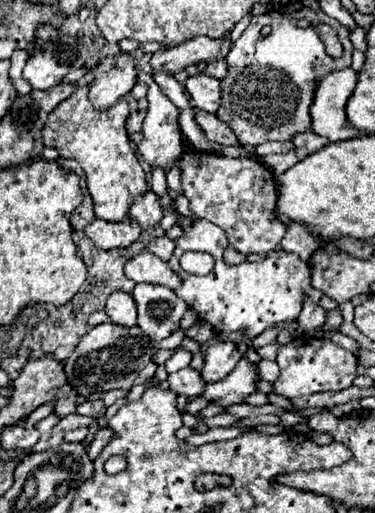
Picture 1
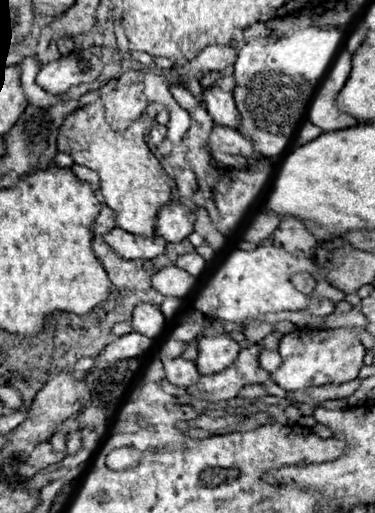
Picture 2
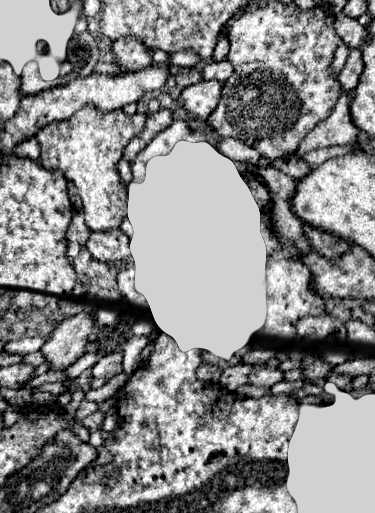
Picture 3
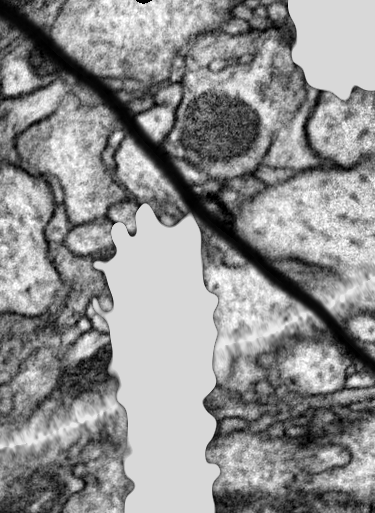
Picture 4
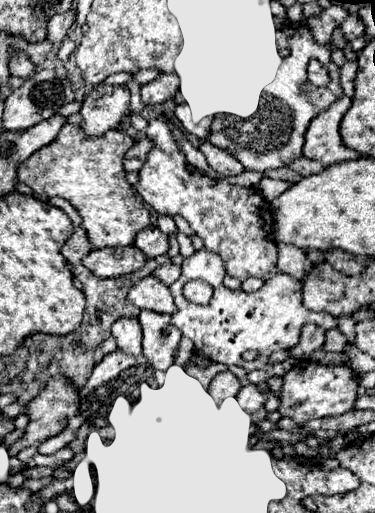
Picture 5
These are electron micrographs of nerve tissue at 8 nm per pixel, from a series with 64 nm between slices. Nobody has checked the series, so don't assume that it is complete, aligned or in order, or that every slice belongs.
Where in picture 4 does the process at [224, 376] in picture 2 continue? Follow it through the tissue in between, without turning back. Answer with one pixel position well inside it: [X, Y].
[247, 373]

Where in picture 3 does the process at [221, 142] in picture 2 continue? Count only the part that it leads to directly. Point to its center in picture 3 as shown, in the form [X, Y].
[237, 151]

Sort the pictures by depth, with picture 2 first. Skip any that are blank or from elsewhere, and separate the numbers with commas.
2, 1, 5, 4, 3

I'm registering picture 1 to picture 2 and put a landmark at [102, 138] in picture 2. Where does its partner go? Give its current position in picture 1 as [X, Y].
[84, 129]

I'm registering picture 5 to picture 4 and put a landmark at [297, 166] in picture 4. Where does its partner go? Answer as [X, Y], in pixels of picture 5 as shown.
[333, 159]

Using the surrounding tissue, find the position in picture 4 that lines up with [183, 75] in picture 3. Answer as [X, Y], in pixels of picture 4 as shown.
[136, 100]

